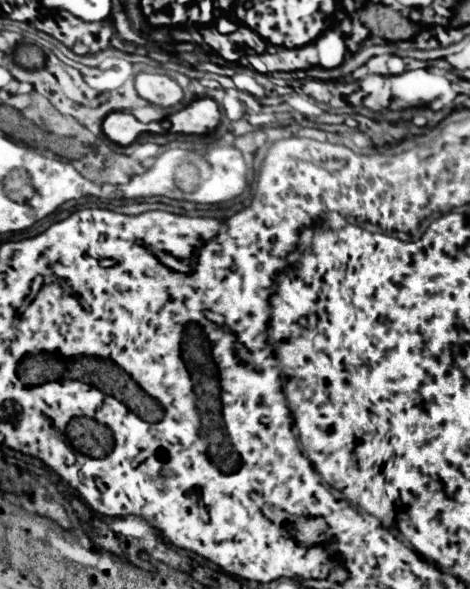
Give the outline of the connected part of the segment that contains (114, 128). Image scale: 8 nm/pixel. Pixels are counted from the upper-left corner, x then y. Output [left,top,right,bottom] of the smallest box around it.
[102,112,136,146]

